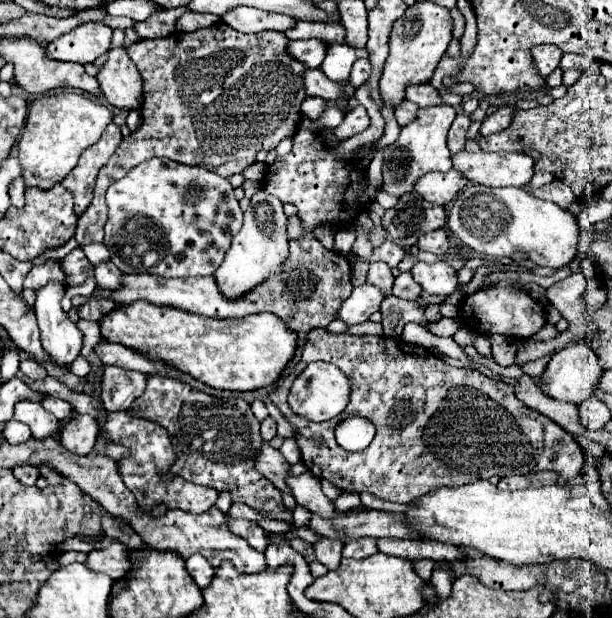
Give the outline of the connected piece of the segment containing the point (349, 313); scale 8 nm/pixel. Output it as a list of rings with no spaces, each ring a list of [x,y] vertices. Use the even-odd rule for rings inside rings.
[[[368,282],[362,286],[356,286],[352,290],[350,298],[342,304],[338,318],[344,320],[348,326],[360,324],[360,322],[368,320],[372,312],[380,310],[382,300],[384,300],[384,292],[378,286],[368,284]]]

